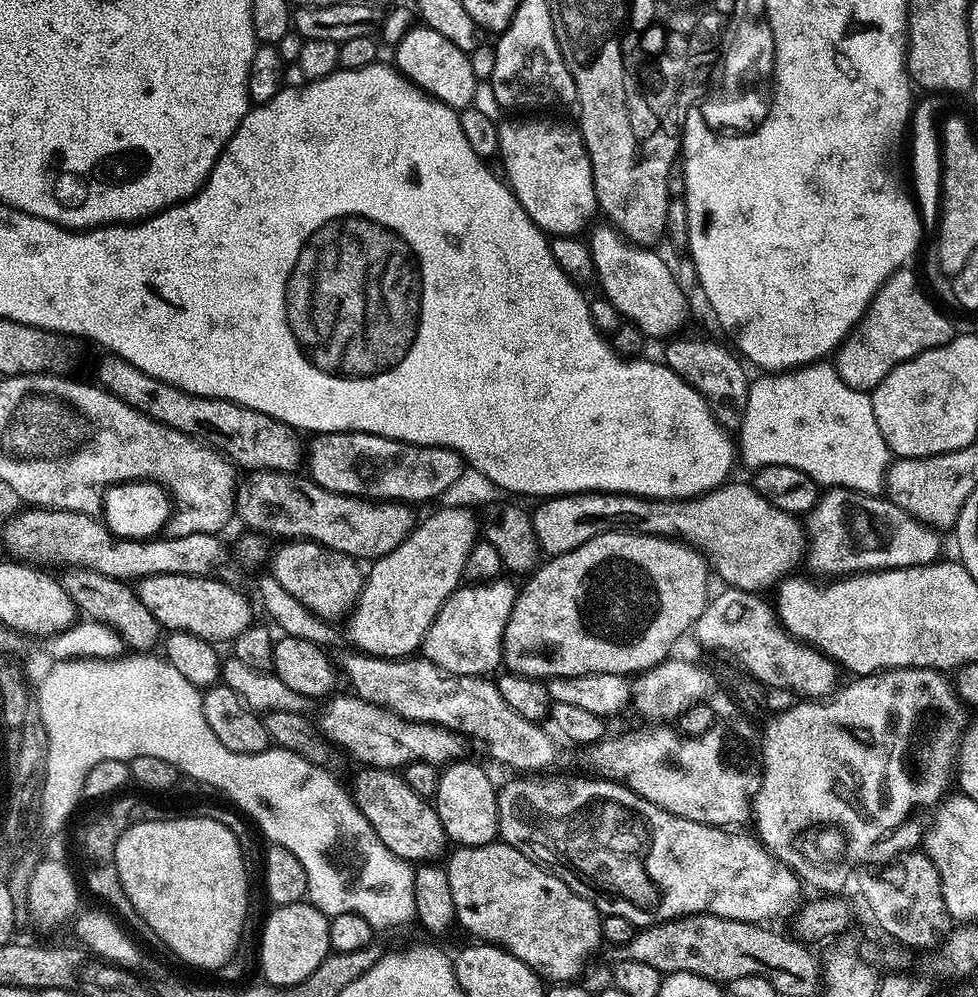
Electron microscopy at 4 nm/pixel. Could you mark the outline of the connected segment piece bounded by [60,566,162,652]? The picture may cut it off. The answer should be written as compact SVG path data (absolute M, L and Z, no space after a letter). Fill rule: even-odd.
M81 566L67 567L64 572L60 576L63 589L85 617L115 629L123 637L125 645L134 648L133 651L148 652L155 643L159 643L162 634L160 624L150 610L142 605L142 600L127 581L110 578L109 575Z

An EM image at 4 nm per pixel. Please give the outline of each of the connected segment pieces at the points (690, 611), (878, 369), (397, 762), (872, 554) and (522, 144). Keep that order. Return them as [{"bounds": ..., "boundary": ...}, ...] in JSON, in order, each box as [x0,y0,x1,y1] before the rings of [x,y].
[{"bounds":[502,532,710,678],"boundary":[[[607,532],[606,534],[598,534],[598,538],[590,538],[590,542],[582,542],[582,546],[578,546],[566,554],[545,559],[525,579],[529,580],[525,582],[524,588],[522,584],[522,587],[519,589],[516,595],[514,610],[506,624],[502,660],[506,665],[507,671],[518,672],[523,676],[534,676],[537,678],[590,676],[593,674],[599,674],[601,677],[607,678],[610,674],[628,676],[629,674],[647,672],[655,664],[660,664],[663,660],[669,659],[671,652],[668,651],[687,632],[689,635],[693,631],[696,620],[702,614],[704,607],[708,605],[710,599],[710,591],[708,592],[710,564],[704,552],[697,550],[692,544],[680,538],[673,538],[671,535],[668,535],[669,537],[660,535],[650,532]]]},{"bounds":[834,267,954,393],"boundary":[[[911,267],[896,269],[892,277],[876,292],[865,310],[864,317],[848,333],[844,343],[834,353],[834,367],[851,388],[871,393],[902,362],[914,358],[928,348],[950,342],[954,335],[952,324],[932,305],[932,300],[920,289]]]},{"bounds":[318,694,465,770],"boundary":[[[354,694],[347,695],[333,695],[323,701],[325,704],[320,712],[318,732],[329,745],[337,744],[342,751],[361,760],[361,765],[400,770],[405,764],[421,760],[437,766],[447,766],[465,755],[465,741],[456,733],[439,728],[436,724],[404,720],[393,712],[358,699]]]},{"bounds":[806,488,941,574],"boundary":[[[828,488],[820,503],[806,516],[810,547],[807,563],[828,574],[875,572],[882,568],[917,568],[941,559],[941,533],[931,524],[916,520],[891,499],[880,494],[851,492],[849,488]]]},{"bounds":[499,122,597,230],"boundary":[[[508,122],[499,125],[499,155],[506,168],[509,187],[519,204],[530,214],[534,223],[545,230],[580,230],[597,211],[596,191],[593,190],[593,168],[584,139],[579,131],[550,122]]]}]

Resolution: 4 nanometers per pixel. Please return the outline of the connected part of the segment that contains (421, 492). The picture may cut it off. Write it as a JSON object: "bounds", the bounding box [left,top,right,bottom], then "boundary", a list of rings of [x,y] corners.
{"bounds":[306,432,466,506],"boundary":[[[322,432],[311,437],[306,444],[307,475],[318,486],[343,496],[356,496],[359,500],[373,502],[403,502],[417,506],[423,500],[434,501],[449,489],[466,467],[454,450],[439,448],[429,444],[407,444],[401,440],[391,440],[385,436],[375,436],[369,432]]]}

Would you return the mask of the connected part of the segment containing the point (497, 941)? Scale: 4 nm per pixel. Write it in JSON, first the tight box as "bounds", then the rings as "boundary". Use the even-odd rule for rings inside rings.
{"bounds":[446,842,602,981],"boundary":[[[493,842],[482,846],[460,846],[455,851],[446,861],[446,869],[459,926],[461,924],[470,935],[476,936],[472,938],[477,941],[497,945],[514,954],[514,958],[529,964],[545,981],[575,981],[588,955],[602,944],[602,913],[586,902],[586,898],[574,894],[566,882],[509,844]]]}

